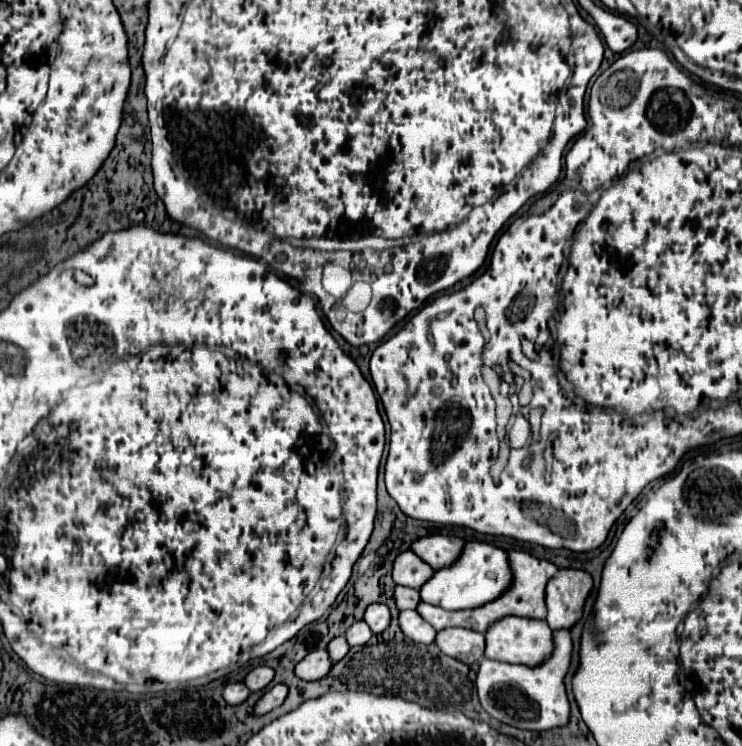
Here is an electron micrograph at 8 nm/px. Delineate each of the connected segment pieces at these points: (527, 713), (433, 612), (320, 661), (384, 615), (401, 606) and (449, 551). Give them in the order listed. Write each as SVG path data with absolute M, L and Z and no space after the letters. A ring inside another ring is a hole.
M566 628L554 630L552 640L554 640L552 654L538 666L522 666L522 664L514 666L488 658L478 662L476 688L482 708L492 718L524 730L550 730L568 724L570 704L564 688L564 674L568 670L572 652L570 632Z
M508 550L508 564L510 564L510 572L512 572L512 584L510 588L498 596L496 600L472 608L472 610L444 610L426 602L420 602L416 612L436 630L444 630L444 628L452 628L452 626L462 626L462 628L470 628L476 632L484 632L484 628L488 628L488 624L496 618L502 618L506 614L516 614L516 616L528 616L528 618L544 618L546 616L546 606L544 606L544 588L550 580L550 576L554 576L558 572L558 568L548 562L548 560L540 560L534 558L528 552L522 550Z
M314 650L296 664L294 674L302 680L320 680L328 674L330 666L332 666L332 662L328 658L328 652L326 650Z
M374 602L374 604L370 604L370 606L366 608L366 612L364 612L364 622L370 626L370 630L372 630L374 634L380 634L380 632L384 632L384 630L388 628L388 624L390 624L390 612L388 612L388 608L386 608L384 604Z
M396 586L394 588L394 602L396 602L396 608L398 610L414 610L416 604L420 602L420 596L418 596L418 590L414 588L406 588L406 586Z
M428 534L418 538L416 542L412 542L412 550L426 560L434 570L448 566L454 562L454 558L458 558L458 554L462 552L464 540L458 536L444 536L444 534Z

